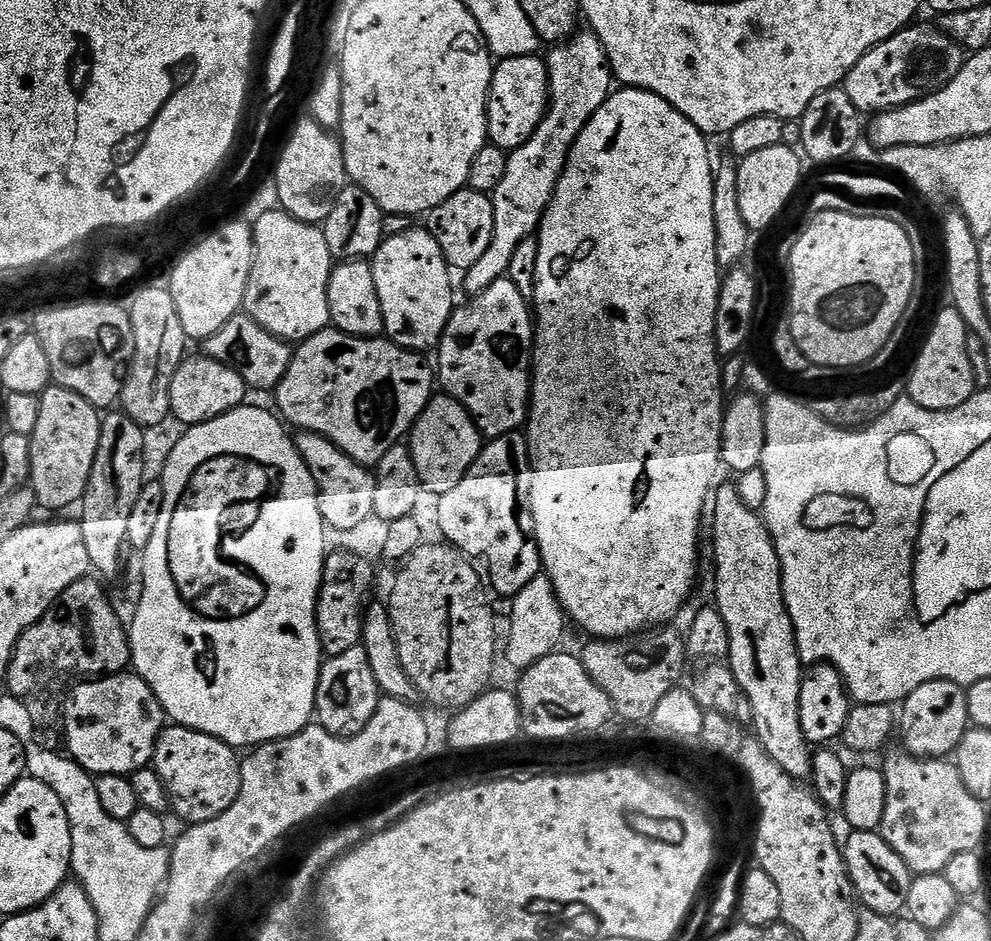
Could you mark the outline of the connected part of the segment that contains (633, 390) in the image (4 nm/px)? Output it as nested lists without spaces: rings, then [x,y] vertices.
[[[621,87],[621,88],[620,88],[620,89],[619,89],[619,90],[616,90],[616,91],[613,91],[613,93],[612,93],[612,95],[611,95],[611,96],[609,96],[609,98],[608,98],[608,101],[607,101],[607,102],[605,102],[605,104],[603,104],[603,106],[601,106],[601,107],[600,107],[600,108],[599,108],[599,109],[598,109],[598,110],[597,110],[597,112],[596,112],[596,113],[595,113],[595,114],[594,114],[594,118],[590,118],[590,122],[586,122],[586,126],[585,126],[585,127],[584,127],[584,129],[583,129],[583,130],[582,130],[582,134],[578,134],[578,138],[577,138],[577,139],[576,139],[576,141],[575,141],[575,142],[574,142],[574,146],[573,146],[573,147],[572,147],[572,148],[571,148],[571,150],[570,150],[570,151],[569,151],[569,152],[568,152],[568,161],[567,161],[567,162],[566,162],[566,166],[565,166],[565,167],[564,167],[564,169],[563,169],[563,170],[562,170],[562,174],[561,174],[561,175],[560,175],[560,181],[558,181],[558,183],[557,183],[557,184],[556,184],[556,189],[555,189],[555,190],[554,190],[554,194],[553,194],[553,195],[552,195],[552,201],[551,201],[551,202],[550,202],[550,206],[549,206],[549,207],[548,207],[548,208],[547,208],[547,210],[546,210],[546,211],[545,211],[545,212],[544,212],[544,217],[542,217],[542,218],[541,218],[541,220],[540,220],[540,227],[539,227],[539,229],[538,229],[538,235],[537,235],[537,236],[536,236],[536,241],[537,241],[537,242],[538,242],[538,270],[537,270],[537,271],[536,271],[536,289],[535,289],[535,290],[534,290],[534,294],[533,294],[533,295],[532,295],[532,297],[530,297],[530,300],[531,300],[531,303],[532,303],[532,304],[533,304],[533,305],[534,305],[534,343],[533,343],[533,345],[532,345],[532,394],[531,394],[531,397],[530,397],[530,399],[529,399],[529,402],[528,402],[528,418],[527,418],[527,421],[526,421],[526,439],[527,439],[527,442],[528,442],[528,457],[529,457],[529,458],[530,458],[530,462],[531,462],[531,463],[532,463],[532,489],[531,489],[531,490],[530,490],[530,496],[531,496],[531,506],[532,506],[532,530],[533,530],[533,533],[534,533],[534,535],[535,535],[535,537],[536,537],[536,545],[537,545],[537,546],[538,546],[538,550],[539,550],[539,551],[540,551],[540,563],[541,563],[541,565],[542,565],[542,572],[543,572],[543,575],[545,575],[545,576],[547,576],[547,578],[548,578],[548,580],[549,580],[549,582],[550,582],[550,583],[552,583],[552,585],[553,585],[553,586],[554,586],[554,590],[555,590],[555,591],[556,591],[556,596],[557,596],[557,597],[558,597],[558,599],[559,599],[559,600],[560,600],[560,606],[561,606],[561,608],[563,608],[563,609],[564,609],[564,614],[565,614],[565,617],[567,617],[567,619],[568,619],[568,620],[569,620],[569,621],[571,621],[571,623],[572,623],[572,620],[573,620],[573,622],[574,622],[574,623],[576,623],[576,624],[577,624],[577,626],[578,626],[578,627],[580,627],[580,628],[581,628],[581,630],[582,630],[582,631],[584,631],[584,632],[589,632],[589,634],[590,634],[590,635],[589,635],[589,637],[592,637],[592,638],[595,638],[595,639],[597,639],[597,640],[618,640],[618,639],[623,639],[623,638],[627,638],[627,637],[630,637],[630,636],[634,636],[634,635],[637,635],[637,634],[639,634],[639,633],[641,633],[641,632],[643,632],[643,631],[645,631],[645,630],[648,630],[648,629],[651,629],[651,628],[652,628],[652,627],[653,627],[653,626],[664,626],[664,625],[667,625],[667,624],[668,624],[668,623],[669,623],[669,622],[672,622],[672,619],[674,619],[674,618],[675,618],[675,616],[676,616],[676,615],[678,615],[678,614],[679,614],[679,612],[680,612],[680,607],[682,607],[682,606],[683,606],[683,604],[684,604],[684,603],[686,603],[686,602],[687,602],[687,600],[688,600],[688,595],[690,595],[690,594],[691,594],[691,592],[692,592],[692,587],[694,587],[694,586],[695,586],[695,584],[696,584],[696,563],[698,563],[698,562],[699,562],[699,560],[700,560],[700,523],[702,523],[702,522],[703,522],[703,520],[704,520],[704,503],[706,503],[706,505],[707,505],[707,504],[708,504],[708,503],[709,503],[709,500],[710,500],[710,497],[711,497],[711,496],[712,496],[712,495],[713,495],[713,492],[714,492],[714,485],[715,485],[715,484],[716,484],[716,483],[717,483],[717,480],[716,480],[716,475],[718,475],[718,474],[719,474],[719,472],[722,472],[722,463],[721,463],[721,459],[720,459],[720,439],[721,439],[721,438],[722,438],[722,426],[723,426],[723,418],[724,418],[724,411],[725,411],[725,407],[726,407],[726,393],[725,393],[725,392],[724,392],[724,390],[723,390],[723,388],[722,388],[722,386],[721,386],[721,385],[720,385],[720,374],[721,374],[721,365],[722,365],[722,360],[721,360],[721,357],[720,357],[720,356],[719,356],[719,355],[718,355],[718,353],[717,353],[717,350],[716,350],[716,311],[717,311],[717,310],[718,310],[718,294],[719,294],[719,293],[720,293],[720,282],[721,282],[721,279],[722,279],[722,265],[721,265],[721,264],[720,264],[720,263],[719,263],[719,262],[718,262],[718,250],[717,250],[717,249],[716,249],[716,235],[715,235],[715,234],[714,234],[714,159],[713,159],[713,160],[712,160],[712,156],[711,156],[711,154],[710,154],[710,153],[708,153],[708,144],[707,144],[707,143],[708,143],[708,144],[709,144],[709,141],[708,141],[708,140],[707,140],[707,139],[706,139],[706,137],[705,137],[705,135],[704,135],[704,133],[702,133],[702,132],[700,132],[700,131],[699,131],[699,130],[698,130],[698,126],[694,126],[694,122],[690,122],[690,121],[689,121],[689,120],[688,120],[688,119],[687,119],[687,118],[685,118],[685,117],[684,117],[684,115],[683,115],[683,114],[682,114],[682,113],[681,113],[681,112],[679,112],[679,111],[678,111],[678,110],[674,110],[674,106],[670,106],[670,102],[666,102],[666,101],[665,101],[665,100],[663,100],[663,99],[662,99],[662,98],[658,98],[658,94],[654,94],[654,93],[653,93],[653,92],[648,92],[648,91],[647,91],[647,90],[645,90],[645,88],[625,88],[625,87]]]

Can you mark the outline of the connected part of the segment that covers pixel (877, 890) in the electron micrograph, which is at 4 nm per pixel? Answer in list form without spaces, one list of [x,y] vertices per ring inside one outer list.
[[[853,831],[850,836],[852,837],[848,841],[843,841],[842,851],[844,865],[848,867],[848,876],[852,879],[859,903],[880,916],[899,917],[907,909],[914,874],[906,866],[906,862],[902,862],[898,854],[894,854],[879,831]]]

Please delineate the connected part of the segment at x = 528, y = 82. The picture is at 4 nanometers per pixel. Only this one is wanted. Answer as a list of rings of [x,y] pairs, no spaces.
[[[539,55],[510,56],[495,65],[488,91],[488,139],[511,150],[532,137],[548,109],[548,65]]]

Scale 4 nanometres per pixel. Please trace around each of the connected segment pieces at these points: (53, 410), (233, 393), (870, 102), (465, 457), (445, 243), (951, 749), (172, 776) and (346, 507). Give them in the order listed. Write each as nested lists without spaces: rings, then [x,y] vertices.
[[[57,383],[40,393],[39,402],[37,426],[30,435],[30,486],[36,495],[36,503],[41,509],[79,505],[84,499],[84,491],[94,470],[94,458],[98,454],[101,413],[93,404],[86,402],[82,394],[74,394],[74,390],[66,390]]]
[[[206,354],[199,355],[189,355],[184,359],[174,374],[174,382],[170,382],[170,416],[173,421],[181,420],[184,426],[204,424],[207,420],[233,412],[245,403],[244,395],[249,395],[250,392],[235,368],[226,366]]]
[[[906,27],[886,42],[874,46],[844,79],[844,92],[850,94],[850,102],[854,102],[860,113],[879,114],[889,108],[906,106],[946,86],[962,70],[966,53],[959,44],[955,44],[939,27],[916,27]]]
[[[436,394],[412,426],[410,447],[419,483],[425,489],[444,496],[454,490],[454,486],[466,478],[470,466],[474,466],[482,447],[482,437],[470,414],[456,399],[447,394]]]
[[[467,186],[459,188],[453,196],[446,198],[434,210],[426,214],[428,233],[442,246],[444,261],[449,269],[466,270],[486,254],[490,246],[490,238],[494,238],[494,206],[491,195],[487,192],[476,192]]]
[[[935,680],[918,686],[918,690],[914,690],[902,701],[902,707],[898,712],[898,740],[900,736],[901,742],[904,743],[901,744],[903,751],[925,760],[951,757],[962,742],[964,735],[968,732],[969,727],[968,693],[965,685],[955,684],[949,680]]]
[[[165,727],[156,743],[154,767],[164,784],[164,791],[168,794],[168,804],[185,820],[183,823],[188,826],[210,822],[221,816],[226,810],[230,810],[230,806],[234,806],[234,802],[240,797],[241,763],[237,749],[231,744],[223,744],[218,738],[193,728]]]
[[[301,431],[299,435],[298,447],[312,463],[312,477],[316,480],[324,523],[329,529],[337,528],[340,534],[347,534],[354,530],[354,526],[358,526],[358,522],[366,522],[366,518],[374,514],[373,473],[365,465],[357,464],[355,460],[330,446],[324,437],[305,431]]]

